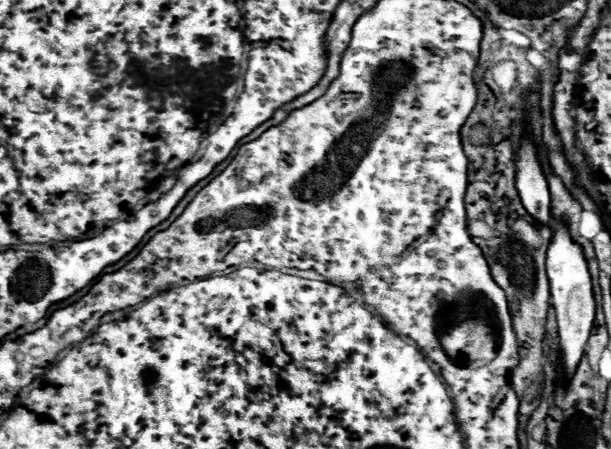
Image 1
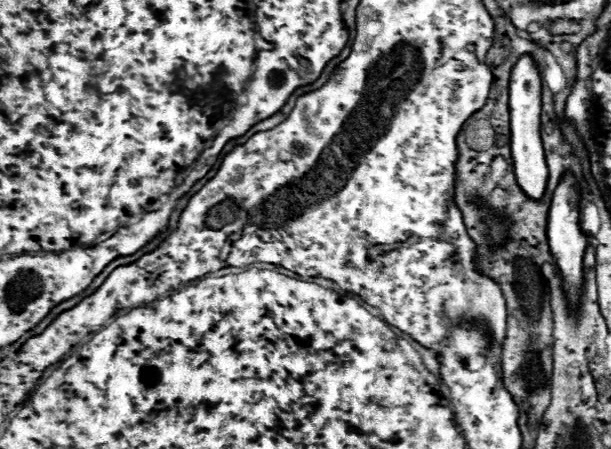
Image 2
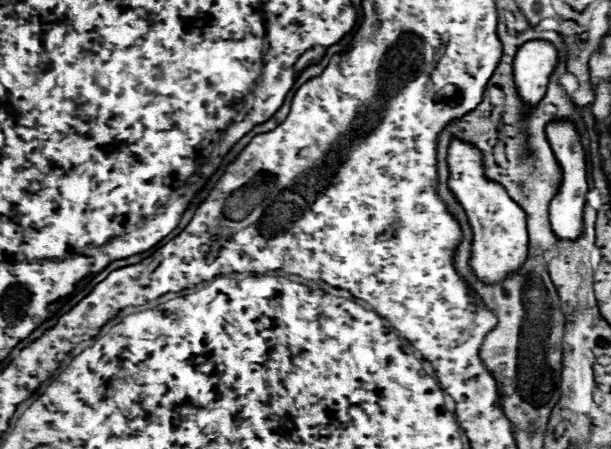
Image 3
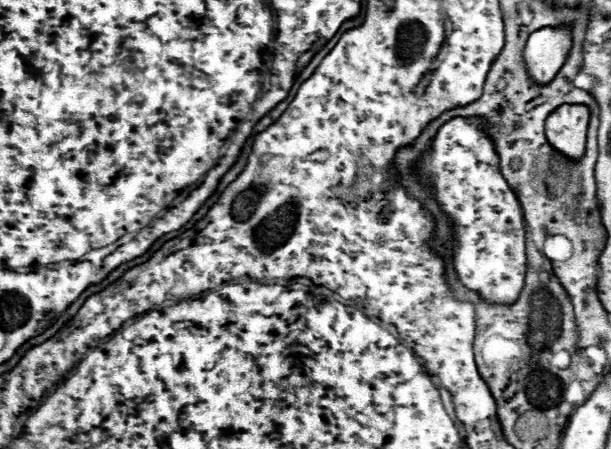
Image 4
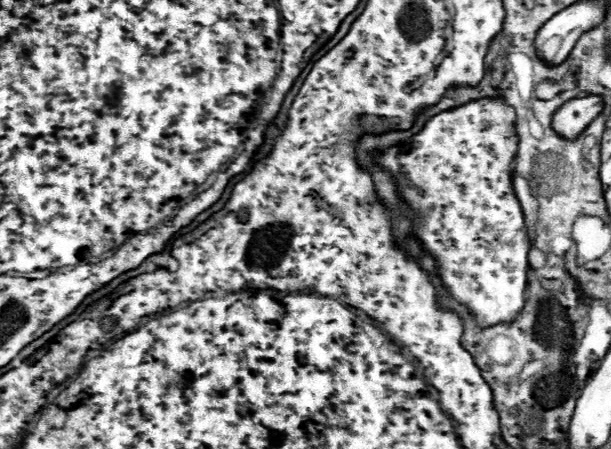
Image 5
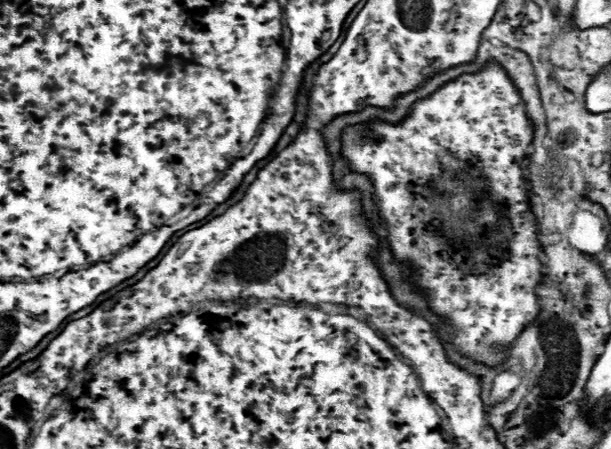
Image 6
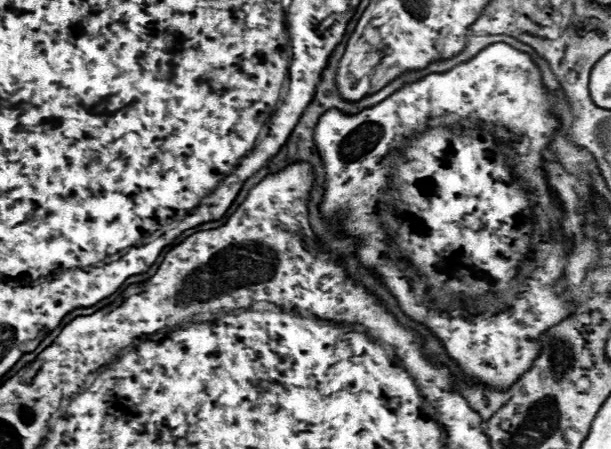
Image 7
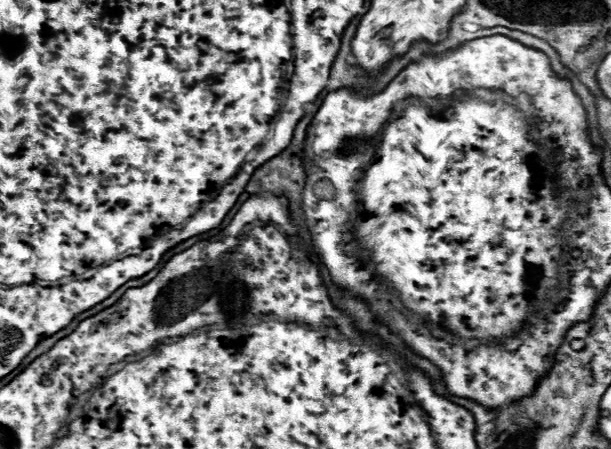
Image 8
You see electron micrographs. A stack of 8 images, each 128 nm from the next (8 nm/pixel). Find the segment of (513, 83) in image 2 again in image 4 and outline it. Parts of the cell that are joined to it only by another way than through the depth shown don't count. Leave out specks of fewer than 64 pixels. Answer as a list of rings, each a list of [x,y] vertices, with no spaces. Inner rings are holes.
[[[542,28],[528,36],[524,46],[524,64],[528,76],[538,84],[548,84],[564,66],[572,38],[568,28]]]

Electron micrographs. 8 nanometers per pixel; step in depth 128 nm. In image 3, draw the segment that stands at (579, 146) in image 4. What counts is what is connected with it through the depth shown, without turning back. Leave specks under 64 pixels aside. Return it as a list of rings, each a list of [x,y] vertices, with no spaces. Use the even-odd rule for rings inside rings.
[[[550,122],[546,128],[548,142],[558,158],[558,164],[562,168],[562,182],[552,198],[550,204],[550,226],[558,240],[578,240],[582,236],[582,210],[586,204],[588,194],[588,182],[586,182],[586,162],[584,162],[584,150],[580,146],[580,136],[576,128],[570,122]]]

